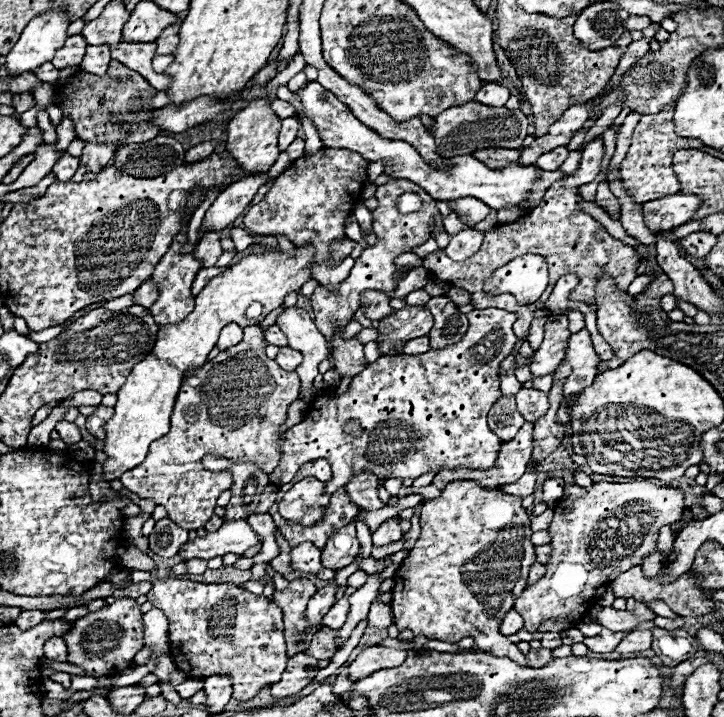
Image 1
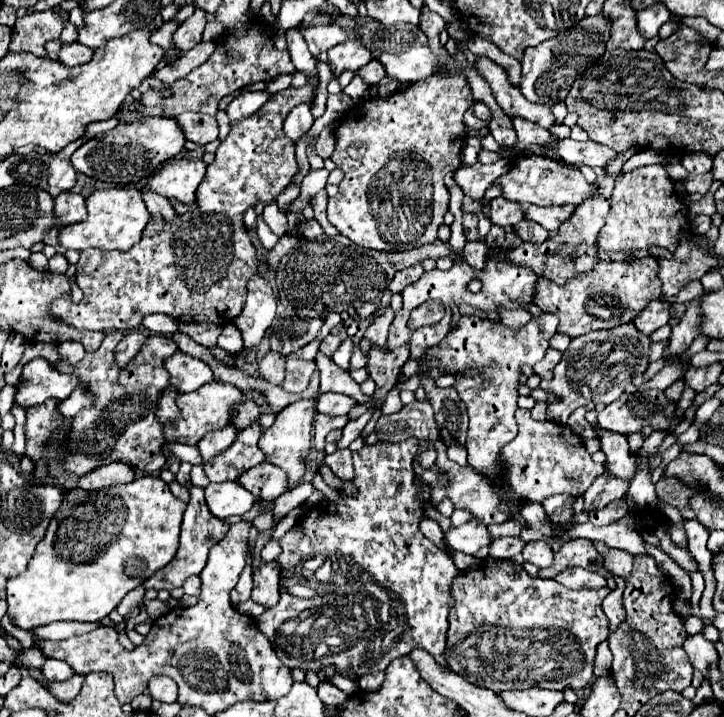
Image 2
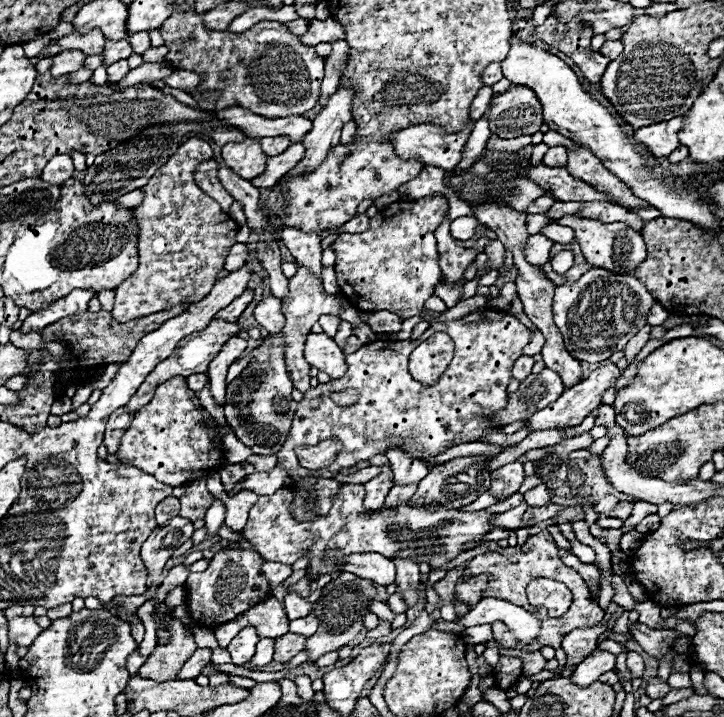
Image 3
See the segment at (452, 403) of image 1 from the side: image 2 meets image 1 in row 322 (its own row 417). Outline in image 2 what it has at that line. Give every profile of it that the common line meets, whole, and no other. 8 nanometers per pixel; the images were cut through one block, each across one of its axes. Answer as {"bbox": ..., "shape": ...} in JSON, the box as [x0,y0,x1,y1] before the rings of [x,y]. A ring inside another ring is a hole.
{"bbox":[426,314,558,484],"shape":[[[542,314],[542,316],[532,316],[528,320],[526,326],[522,328],[508,328],[502,322],[490,322],[488,318],[482,320],[478,316],[460,316],[458,324],[448,332],[448,336],[442,340],[442,344],[438,344],[436,348],[430,348],[426,352],[426,358],[436,358],[438,370],[446,370],[448,374],[452,374],[456,378],[454,386],[456,392],[460,394],[462,402],[468,408],[468,416],[470,416],[470,430],[468,430],[468,442],[466,442],[466,450],[468,450],[468,464],[472,468],[476,468],[480,472],[480,476],[492,476],[492,484],[500,484],[500,472],[504,472],[504,464],[500,464],[500,448],[504,448],[504,444],[512,442],[512,438],[516,438],[518,434],[518,426],[514,420],[514,412],[516,412],[516,400],[518,400],[518,380],[522,374],[522,366],[530,364],[534,366],[536,362],[540,362],[540,358],[544,356],[544,352],[548,350],[548,342],[550,338],[556,334],[558,328],[558,320],[552,314]]]}

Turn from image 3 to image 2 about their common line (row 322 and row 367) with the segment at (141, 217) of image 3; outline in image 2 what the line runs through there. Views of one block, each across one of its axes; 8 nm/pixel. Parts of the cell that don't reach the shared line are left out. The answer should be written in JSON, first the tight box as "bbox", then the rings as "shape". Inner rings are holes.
{"bbox":[114,330,148,368],"shape":[[[136,330],[136,332],[128,332],[128,334],[124,336],[124,340],[116,346],[116,352],[114,352],[114,354],[116,354],[116,364],[118,364],[120,368],[124,368],[128,362],[132,362],[146,338],[148,338],[148,336],[142,334],[142,332],[138,332],[138,330]]]}

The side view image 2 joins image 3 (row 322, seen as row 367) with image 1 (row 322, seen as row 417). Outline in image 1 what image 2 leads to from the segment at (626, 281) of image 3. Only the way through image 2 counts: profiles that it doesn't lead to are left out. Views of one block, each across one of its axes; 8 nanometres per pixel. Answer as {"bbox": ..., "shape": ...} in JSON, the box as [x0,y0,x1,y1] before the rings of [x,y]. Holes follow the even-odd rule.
{"bbox":[532,314,570,376],"shape":[[[552,314],[548,316],[546,328],[544,328],[544,340],[542,346],[534,354],[532,362],[532,374],[542,376],[542,374],[552,374],[558,364],[564,360],[568,340],[570,340],[570,330],[568,330],[568,318],[564,314]]]}

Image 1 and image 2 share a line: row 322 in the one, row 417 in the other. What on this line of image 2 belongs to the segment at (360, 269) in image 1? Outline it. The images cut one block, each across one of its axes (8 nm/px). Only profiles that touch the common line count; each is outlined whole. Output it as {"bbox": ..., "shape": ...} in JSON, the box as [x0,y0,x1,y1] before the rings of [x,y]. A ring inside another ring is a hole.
{"bbox":[314,414,348,452],"shape":[[[318,414],[314,420],[314,450],[320,452],[320,448],[324,446],[324,438],[330,430],[342,430],[346,426],[348,418],[346,416],[324,416]]]}

